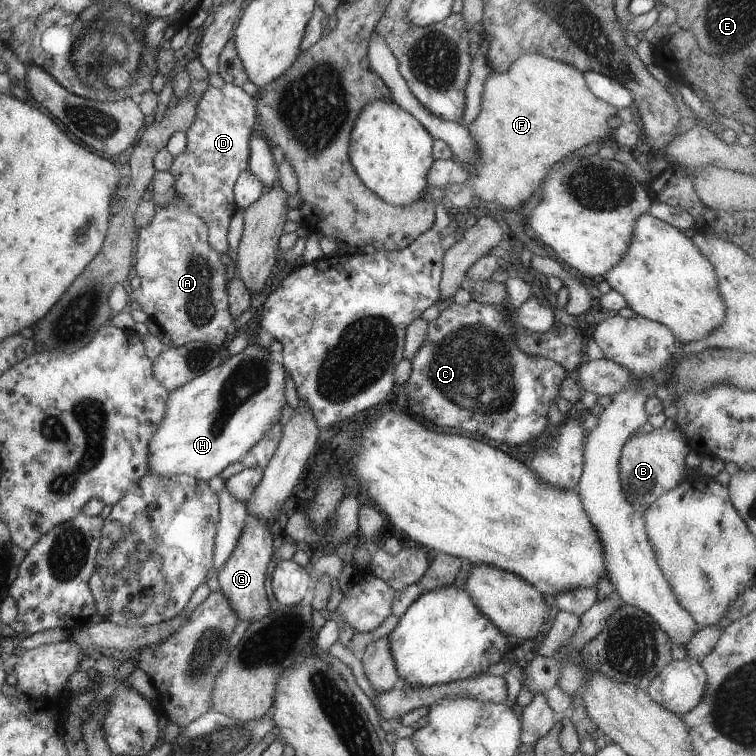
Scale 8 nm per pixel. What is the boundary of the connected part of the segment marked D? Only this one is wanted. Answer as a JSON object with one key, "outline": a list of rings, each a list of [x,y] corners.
{"outline":[[[225,83],[221,88],[208,86],[197,101],[193,122],[185,132],[187,144],[179,156],[172,158],[171,166],[167,168],[173,176],[173,188],[179,202],[203,219],[208,228],[207,244],[219,254],[230,253],[227,245],[227,227],[232,213],[236,211],[232,190],[239,172],[248,168],[249,136],[257,125],[255,105],[255,97],[234,84]]]}

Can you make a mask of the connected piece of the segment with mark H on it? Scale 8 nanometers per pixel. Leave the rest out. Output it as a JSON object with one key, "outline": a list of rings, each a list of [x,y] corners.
{"outline":[[[257,339],[237,354],[229,355],[215,368],[201,373],[167,394],[165,412],[146,450],[147,473],[155,475],[181,474],[194,480],[209,481],[229,464],[247,453],[255,442],[278,421],[285,404],[285,369],[277,356],[259,346]]]}

